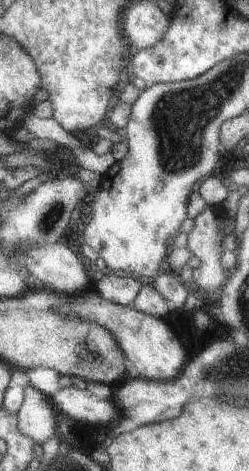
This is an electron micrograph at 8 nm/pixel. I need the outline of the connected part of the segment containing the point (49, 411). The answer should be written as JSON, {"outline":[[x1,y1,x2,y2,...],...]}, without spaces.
{"outline":[[30,387,26,390,25,402,17,413,18,433,45,447,46,441,57,434,60,417,56,415,49,396]]}

